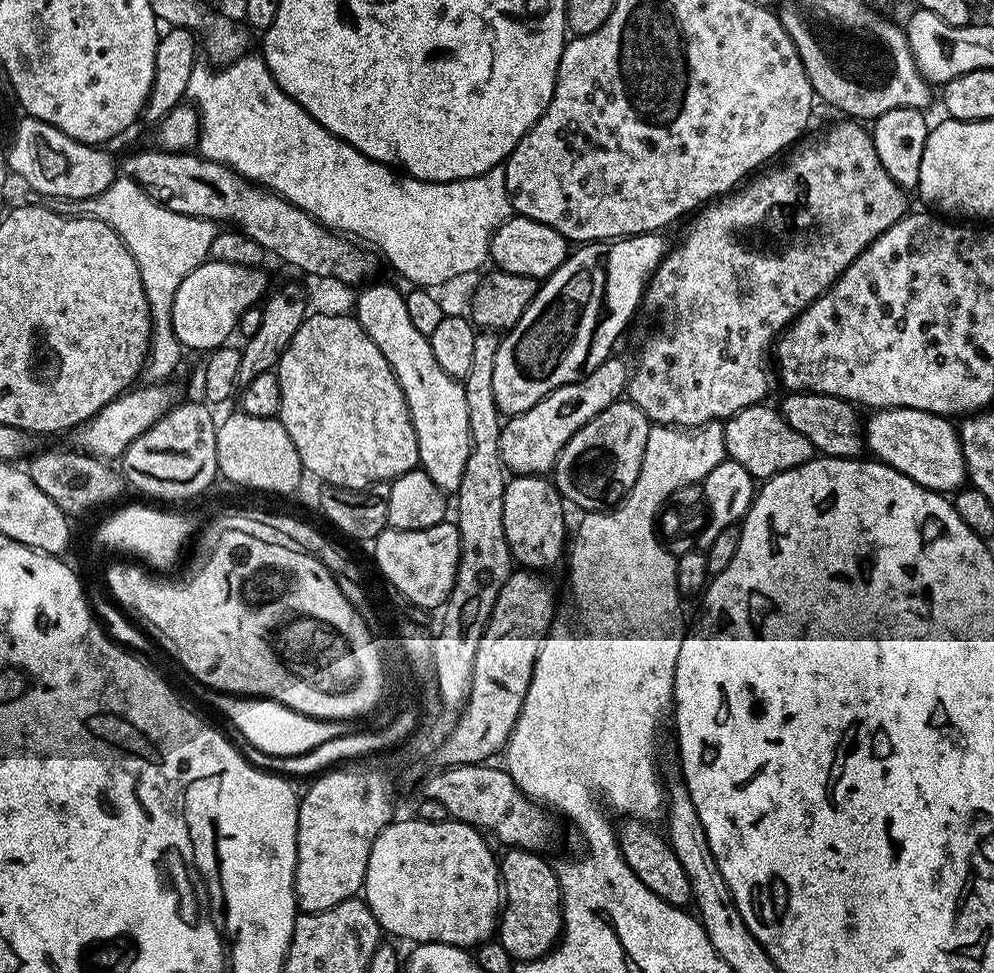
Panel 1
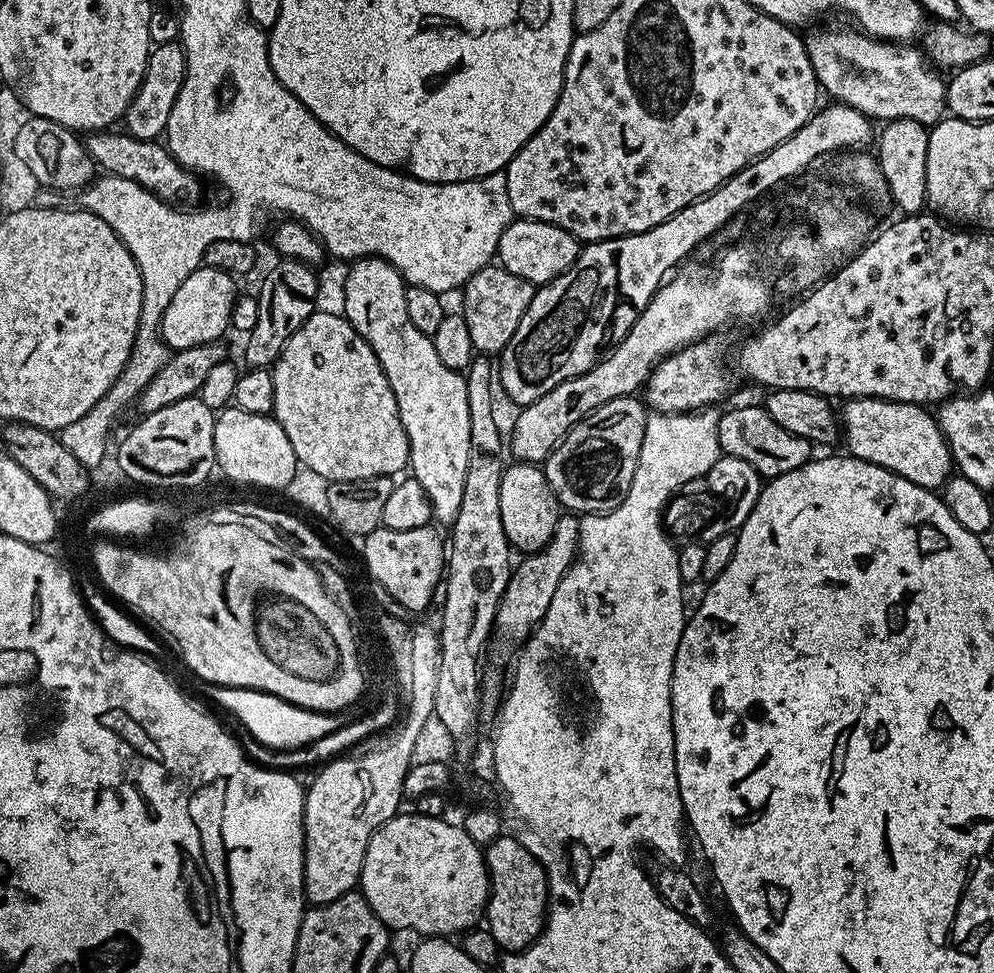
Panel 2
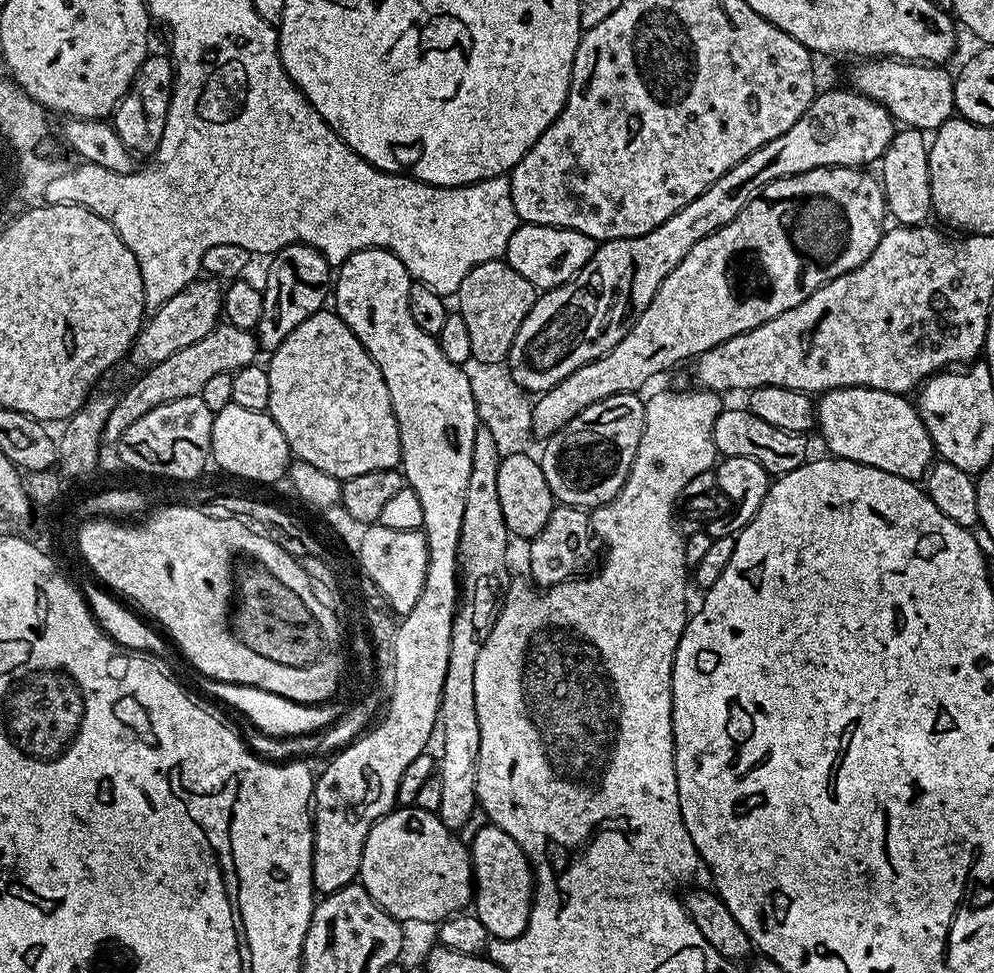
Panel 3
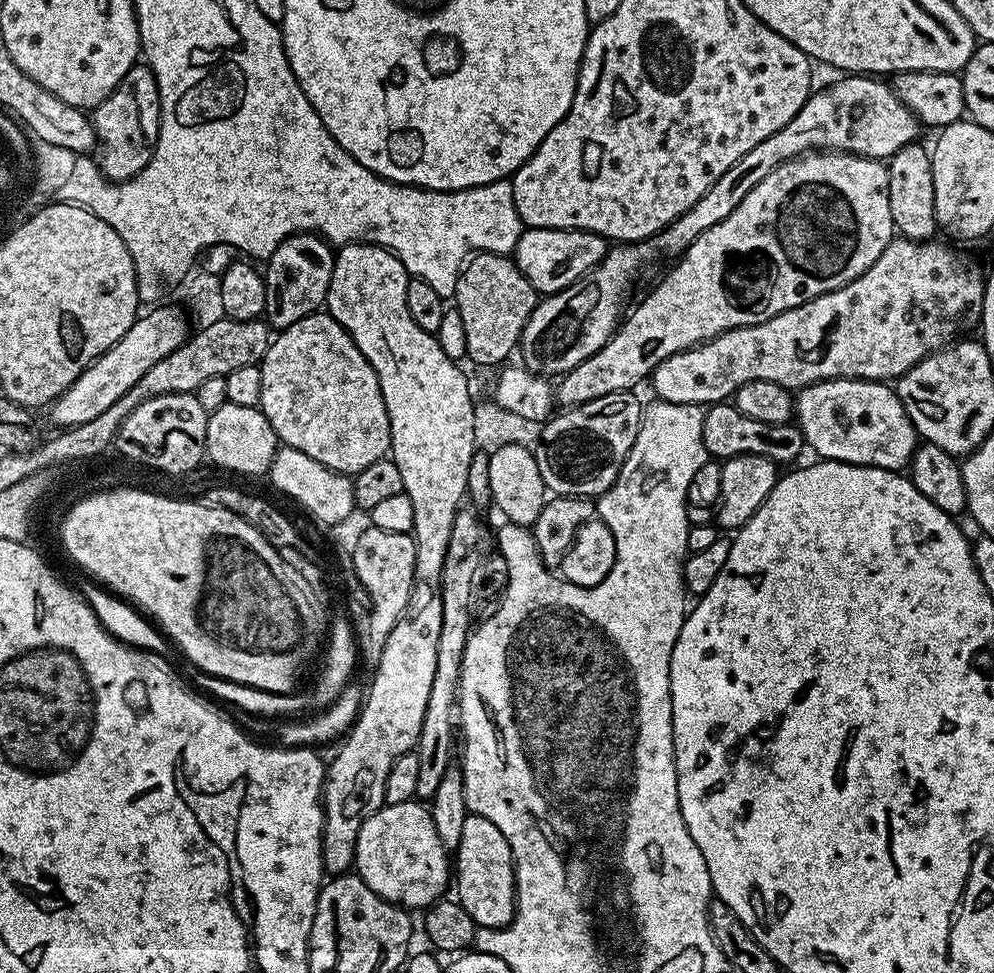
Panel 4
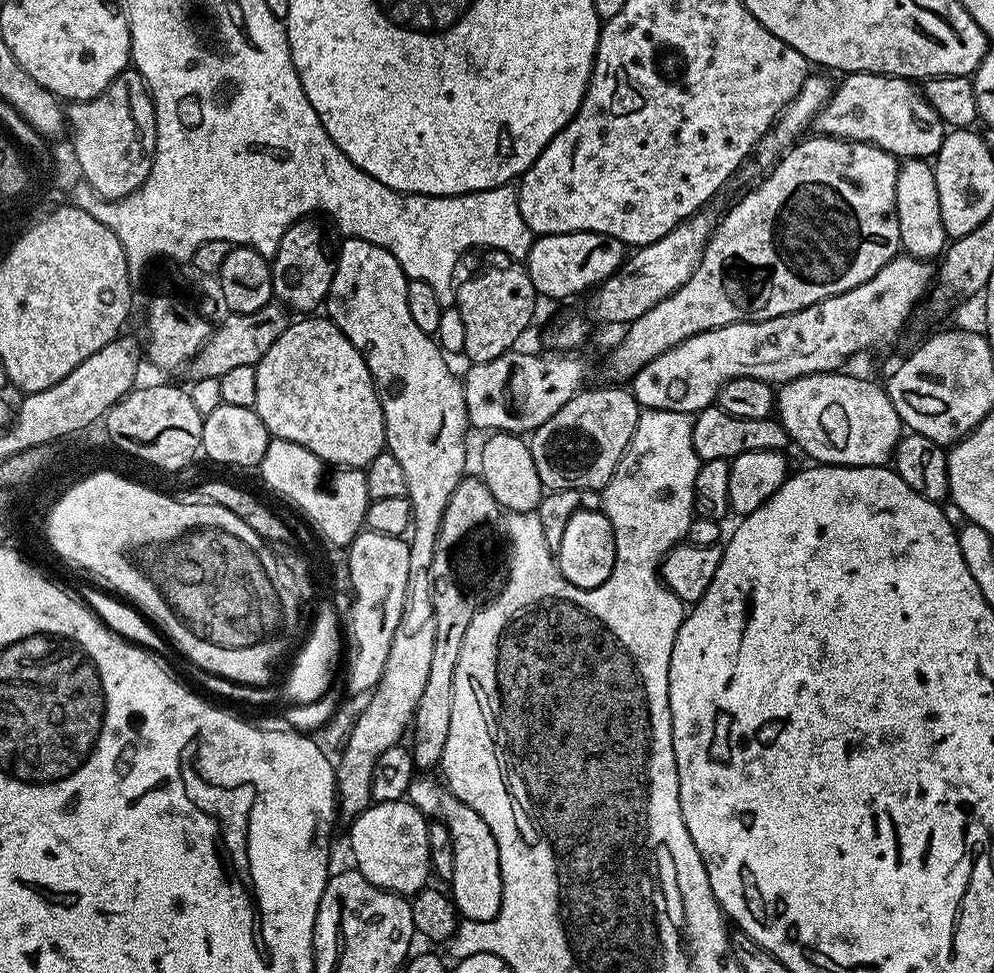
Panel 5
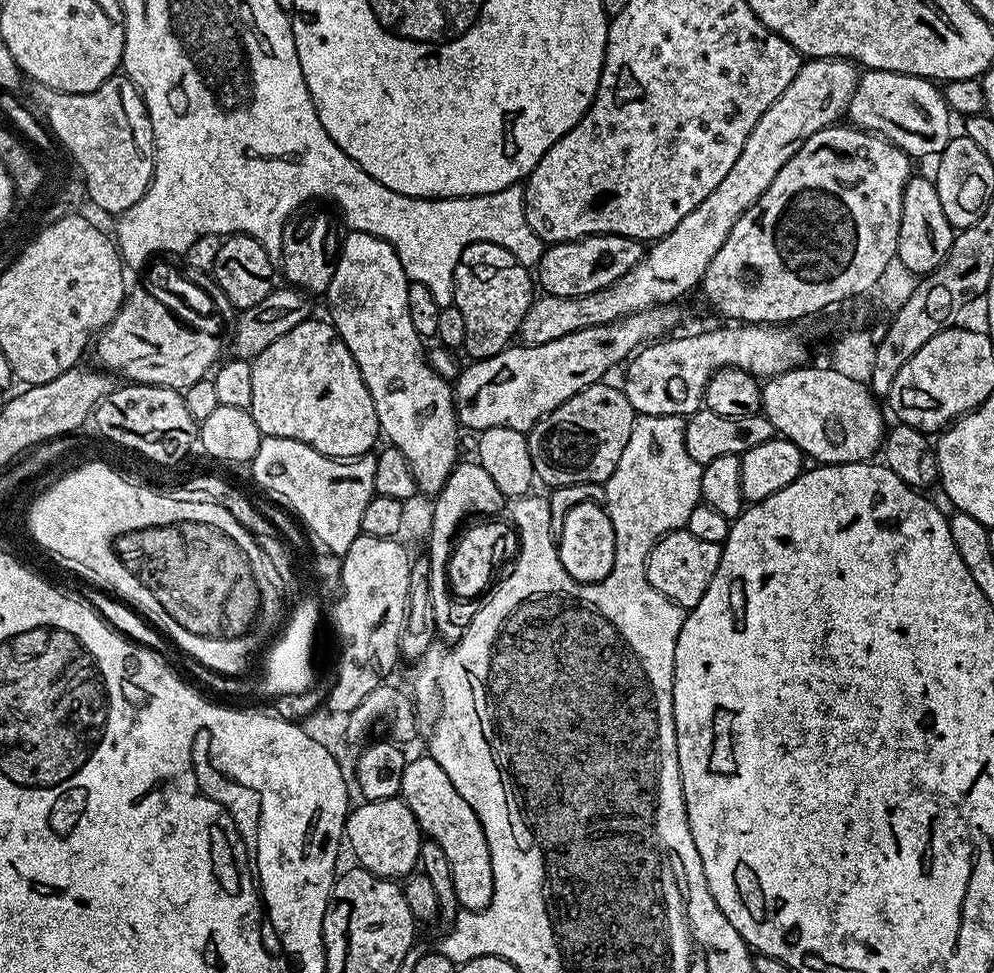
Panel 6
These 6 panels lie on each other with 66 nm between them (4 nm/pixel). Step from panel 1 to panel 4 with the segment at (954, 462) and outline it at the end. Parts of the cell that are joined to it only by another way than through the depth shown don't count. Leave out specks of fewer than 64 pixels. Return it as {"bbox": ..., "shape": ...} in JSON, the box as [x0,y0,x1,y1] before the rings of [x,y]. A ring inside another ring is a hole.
{"bbox":[794,380,918,470],"shape":[[[823,380],[817,384],[811,384],[808,388],[799,389],[794,400],[794,420],[798,425],[800,433],[804,435],[804,443],[809,449],[813,448],[817,457],[825,460],[841,460],[844,464],[865,464],[867,468],[890,468],[893,470],[904,470],[911,465],[912,455],[918,447],[918,435],[907,412],[904,409],[895,387],[878,380]]]}

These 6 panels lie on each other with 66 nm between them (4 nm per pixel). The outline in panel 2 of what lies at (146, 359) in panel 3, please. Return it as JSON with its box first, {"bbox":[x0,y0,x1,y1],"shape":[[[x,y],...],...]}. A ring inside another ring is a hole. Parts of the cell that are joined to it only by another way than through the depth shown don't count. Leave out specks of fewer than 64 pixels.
{"bbox":[160,266,237,350],"shape":[[[201,266],[178,286],[178,294],[174,294],[170,306],[166,306],[166,314],[161,316],[162,326],[160,336],[169,346],[169,349],[179,350],[193,348],[199,344],[214,344],[221,339],[220,335],[230,328],[232,307],[237,302],[237,281],[231,272],[223,272],[217,268]]]}

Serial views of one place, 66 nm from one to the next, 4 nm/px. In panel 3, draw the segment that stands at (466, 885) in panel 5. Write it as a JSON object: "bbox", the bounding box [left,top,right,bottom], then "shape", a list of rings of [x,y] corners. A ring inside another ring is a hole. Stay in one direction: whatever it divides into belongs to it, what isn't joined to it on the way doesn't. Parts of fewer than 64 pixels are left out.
{"bbox":[470,828,534,942],"shape":[[[480,828],[470,840],[470,855],[474,873],[474,914],[486,926],[489,937],[496,936],[501,942],[517,940],[532,917],[534,903],[534,869],[528,855],[501,828]]]}

